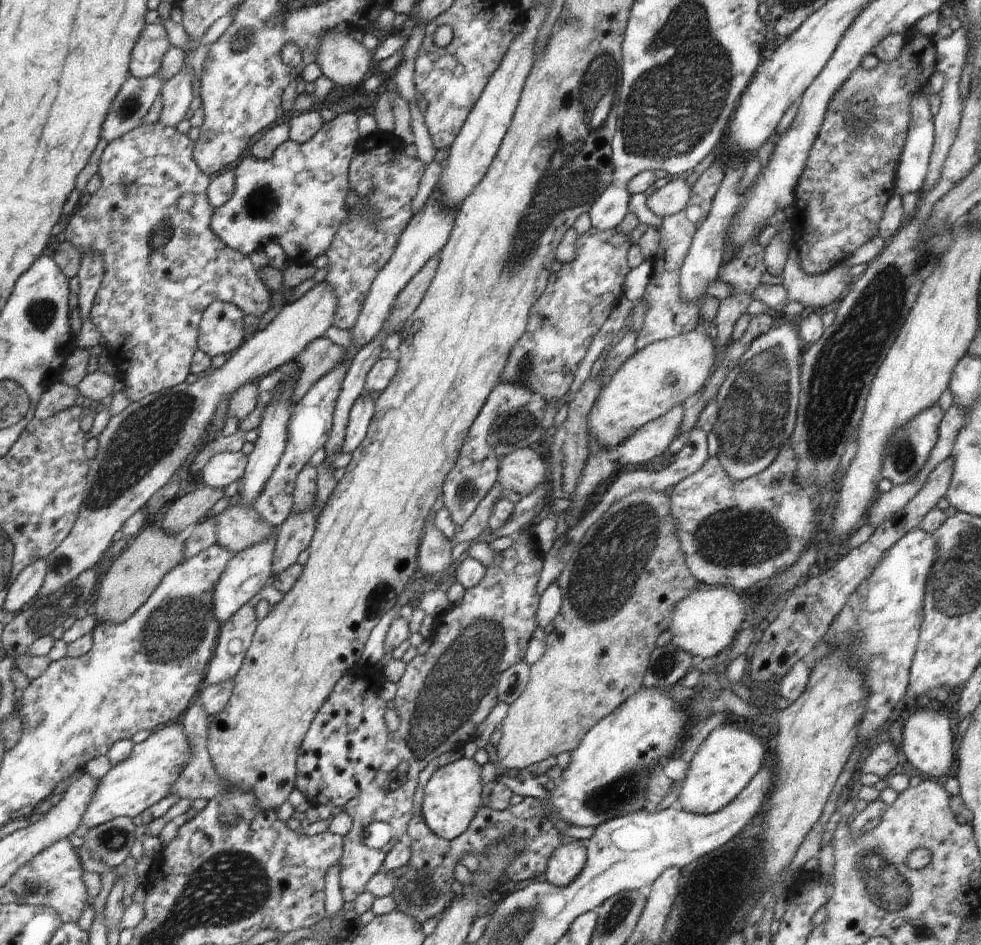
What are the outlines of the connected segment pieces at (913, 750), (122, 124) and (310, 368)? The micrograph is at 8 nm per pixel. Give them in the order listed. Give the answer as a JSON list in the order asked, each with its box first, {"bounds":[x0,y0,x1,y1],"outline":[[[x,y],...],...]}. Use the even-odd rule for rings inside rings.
[{"bounds":[902,709,957,778],"outline":[[[934,709],[915,711],[914,713],[906,713],[902,716],[904,719],[904,745],[902,754],[910,766],[924,774],[928,774],[930,778],[938,778],[944,776],[946,772],[950,772],[956,764],[957,740],[955,733],[950,727],[950,715],[945,712],[935,711]]]},{"bounds":[101,75,162,142],"outline":[[[156,75],[141,79],[128,76],[112,101],[102,125],[101,138],[110,142],[139,127],[161,94],[162,83]]]},{"bounds":[293,337,347,406],"outline":[[[320,337],[312,341],[294,360],[300,364],[300,374],[293,394],[293,406],[325,374],[347,362],[347,350],[326,337]]]}]

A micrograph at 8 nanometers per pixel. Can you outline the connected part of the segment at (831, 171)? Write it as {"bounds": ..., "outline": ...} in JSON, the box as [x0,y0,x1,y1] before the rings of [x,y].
{"bounds":[793,31,936,275],"outline":[[[914,31],[906,34],[905,43],[903,44],[901,53],[889,61],[880,60],[879,64],[873,69],[864,70],[861,66],[858,67],[850,76],[840,85],[836,90],[834,96],[828,103],[824,120],[813,142],[812,148],[807,152],[807,163],[804,167],[803,173],[799,178],[795,192],[794,212],[793,218],[795,225],[793,229],[793,244],[796,248],[799,258],[800,268],[809,275],[824,274],[827,270],[834,268],[836,265],[842,263],[849,255],[851,255],[858,247],[866,244],[870,239],[873,239],[879,234],[879,222],[883,217],[884,209],[893,195],[895,189],[895,178],[897,175],[897,168],[899,167],[900,157],[905,145],[906,135],[909,129],[911,119],[911,98],[915,93],[922,93],[923,88],[929,84],[931,74],[936,71],[936,57],[935,57],[935,43],[931,37],[926,36],[923,32]]]}

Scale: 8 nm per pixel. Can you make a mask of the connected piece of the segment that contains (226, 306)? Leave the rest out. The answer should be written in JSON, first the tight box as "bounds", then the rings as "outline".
{"bounds":[197,301,246,359],"outline":[[[214,301],[205,308],[199,324],[197,345],[214,359],[230,356],[246,340],[243,310],[235,304]]]}

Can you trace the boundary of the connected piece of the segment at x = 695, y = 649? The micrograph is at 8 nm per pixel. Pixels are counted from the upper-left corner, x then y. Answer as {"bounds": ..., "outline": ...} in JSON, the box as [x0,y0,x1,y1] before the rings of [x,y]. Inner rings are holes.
{"bounds":[668,587,746,659],"outline":[[[713,587],[700,590],[681,599],[673,610],[672,622],[668,627],[672,634],[671,645],[689,652],[695,659],[712,658],[720,655],[733,642],[744,627],[746,616],[742,594],[728,587]]]}

